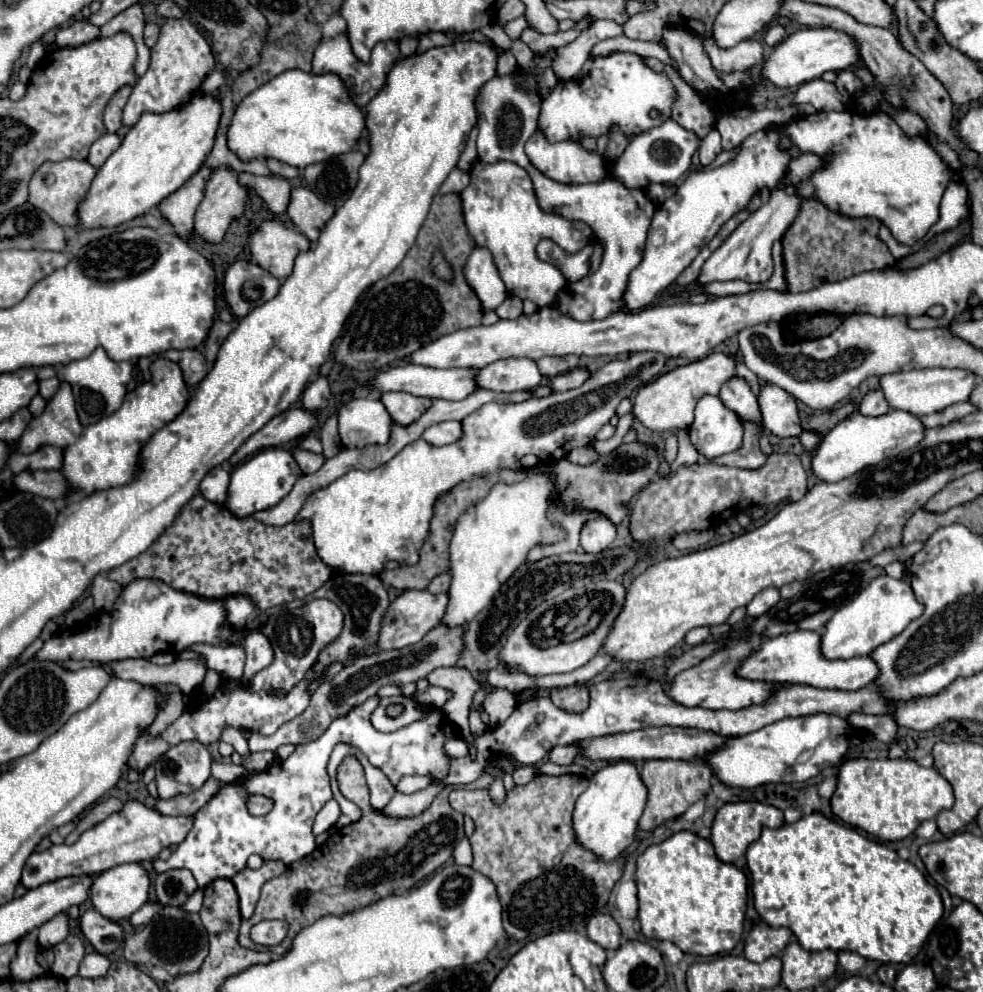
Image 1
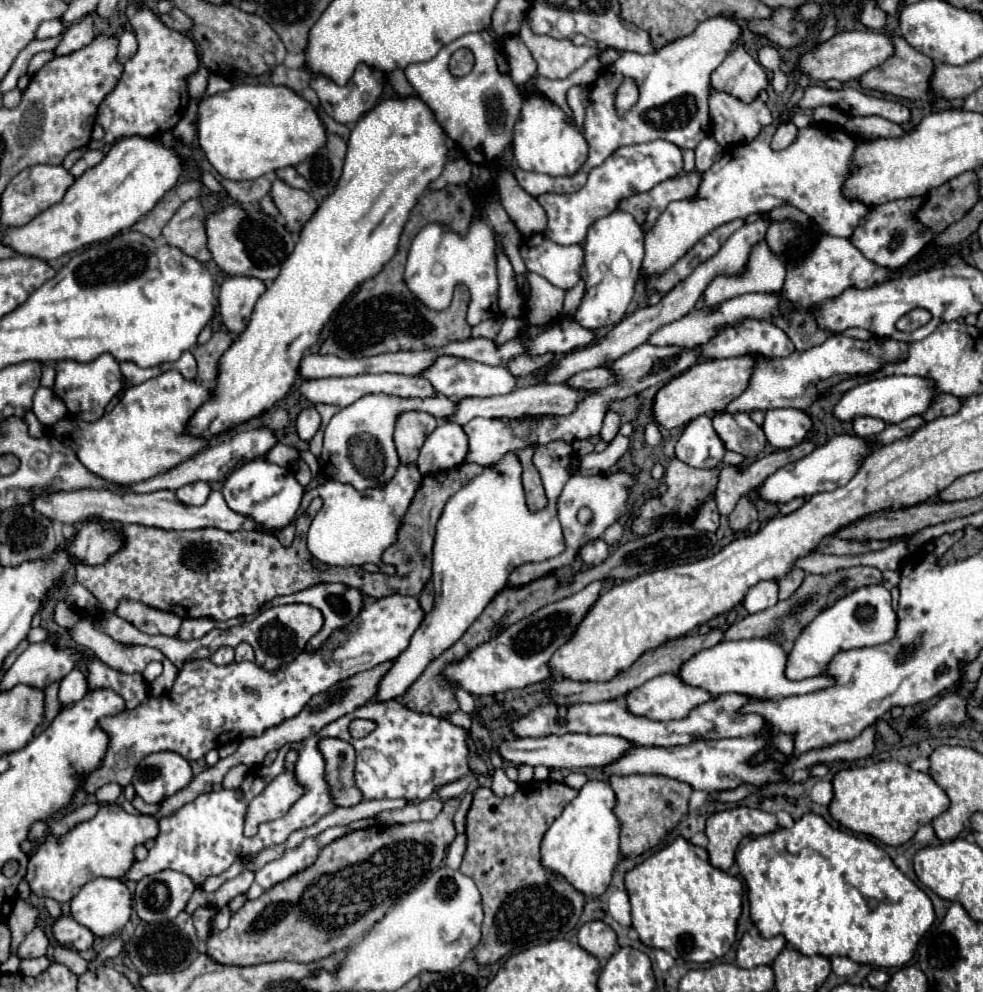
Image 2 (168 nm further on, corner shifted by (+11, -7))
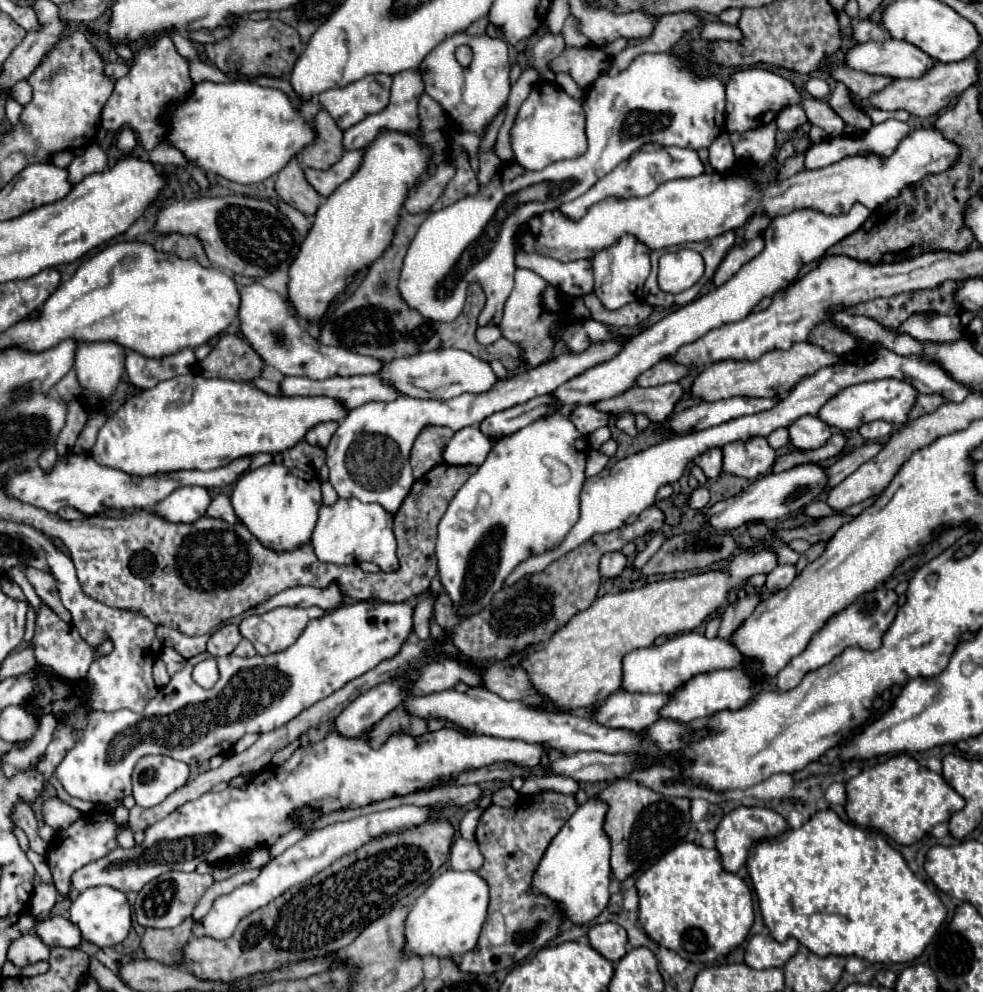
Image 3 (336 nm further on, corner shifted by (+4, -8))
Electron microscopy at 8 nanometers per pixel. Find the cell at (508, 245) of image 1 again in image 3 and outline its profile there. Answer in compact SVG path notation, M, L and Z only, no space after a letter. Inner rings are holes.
M644 144L640 150L636 151L628 160L620 162L610 174L606 174L602 180L598 180L586 194L578 196L572 202L566 202L560 206L560 212L570 218L572 222L578 222L594 204L606 200L606 198L634 198L634 196L648 196L658 188L658 184L666 180L676 180L676 178L692 178L700 176L704 172L702 162L698 160L696 150L690 148L678 148L678 146L660 146L660 144Z

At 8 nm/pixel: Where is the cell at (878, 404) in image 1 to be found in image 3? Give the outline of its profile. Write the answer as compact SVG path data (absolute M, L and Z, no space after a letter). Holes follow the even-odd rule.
M874 420L868 424L862 424L862 428L858 428L858 432L862 434L864 440L878 440L878 438L886 438L892 434L892 426L884 420Z

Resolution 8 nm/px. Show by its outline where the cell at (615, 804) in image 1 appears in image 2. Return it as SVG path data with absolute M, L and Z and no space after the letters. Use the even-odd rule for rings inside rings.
M587 781L581 787L579 795L563 809L563 813L547 829L541 841L541 865L553 873L563 875L587 899L595 899L607 891L613 867L619 857L619 821L613 813L613 807L615 807L615 793L611 785L607 781Z

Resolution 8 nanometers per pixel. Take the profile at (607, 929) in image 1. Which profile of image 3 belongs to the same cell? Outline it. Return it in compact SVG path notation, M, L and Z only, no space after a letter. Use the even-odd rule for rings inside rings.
M614 922L592 926L588 938L590 946L610 962L618 962L626 954L626 930Z

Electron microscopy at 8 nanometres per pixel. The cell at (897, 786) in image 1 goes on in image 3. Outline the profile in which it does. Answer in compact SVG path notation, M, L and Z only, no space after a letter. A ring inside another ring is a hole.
M896 754L884 764L862 770L846 782L846 814L852 822L876 828L896 844L914 844L926 836L936 824L948 822L950 816L964 808L964 798L950 788L944 778L928 768L922 768L914 758Z

